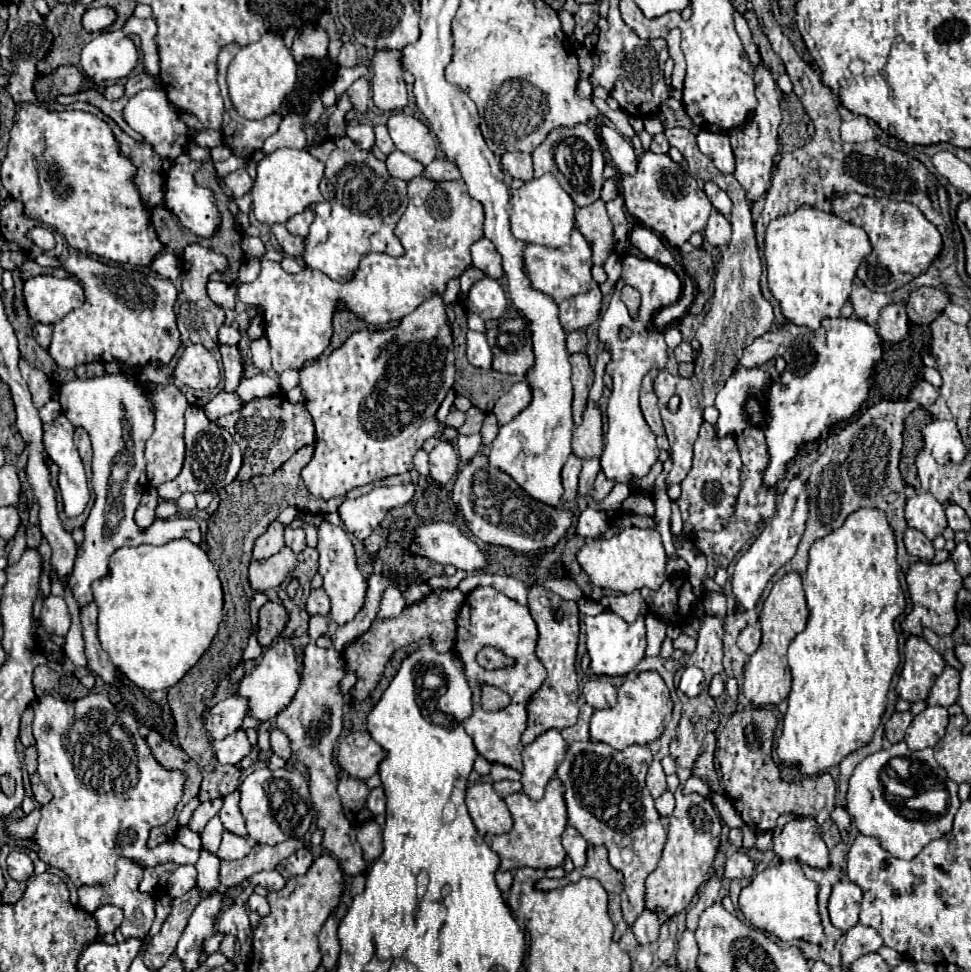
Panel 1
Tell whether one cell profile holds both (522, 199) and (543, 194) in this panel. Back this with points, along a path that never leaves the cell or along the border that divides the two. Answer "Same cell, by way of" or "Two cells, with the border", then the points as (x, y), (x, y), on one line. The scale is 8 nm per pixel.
Same cell, by way of (532, 193)

